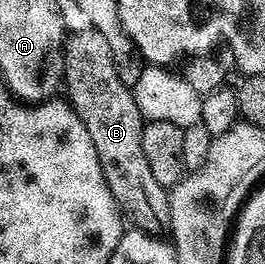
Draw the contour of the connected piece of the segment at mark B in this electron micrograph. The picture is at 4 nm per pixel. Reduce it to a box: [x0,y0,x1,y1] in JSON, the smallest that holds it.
[62,29,172,237]

